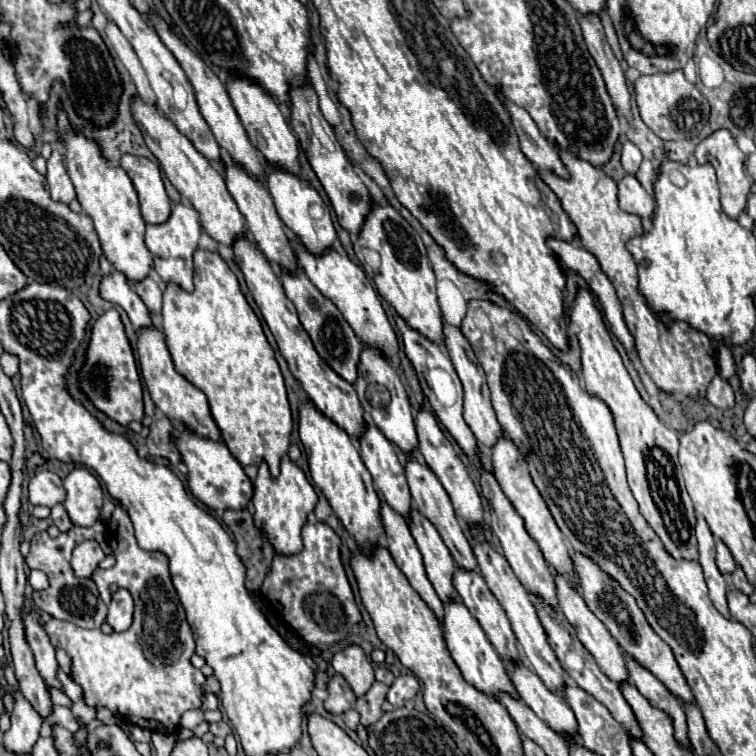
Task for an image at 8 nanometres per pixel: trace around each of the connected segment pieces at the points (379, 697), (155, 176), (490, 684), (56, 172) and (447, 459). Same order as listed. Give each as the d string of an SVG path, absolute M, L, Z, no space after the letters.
M374 682L372 688L356 700L356 710L360 712L360 724L364 728L368 728L376 720L380 720L380 716L382 716L380 706L386 700L386 692L388 692L388 686L384 686L382 682Z
M124 154L120 166L132 178L140 198L140 210L146 224L160 224L170 218L172 204L162 184L162 174L156 162L132 154Z
M450 600L444 602L444 620L442 620L442 634L446 640L446 646L450 650L452 660L456 662L456 666L460 668L462 676L466 678L466 682L470 682L472 686L476 686L478 690L484 690L486 694L496 694L496 692L508 692L514 698L518 698L516 688L512 686L506 666L500 660L498 652L494 650L494 646L490 644L490 640L486 638L482 626L478 624L478 620L468 612L468 608L460 602L460 600Z
M52 152L52 156L48 158L48 172L46 172L46 180L50 184L50 194L56 202L64 202L70 204L76 198L76 190L74 184L66 172L66 166L62 162L60 152Z
M418 410L416 412L416 432L418 432L418 450L422 452L426 464L430 466L430 470L442 482L444 490L448 492L456 514L462 516L468 524L474 524L474 526L484 524L482 522L482 502L480 502L480 494L478 494L476 486L474 486L474 482L470 480L466 466L462 464L462 460L458 458L456 450L452 448L452 444L448 442L448 438L444 436L444 432L440 430L436 418L430 412L426 412L426 410Z

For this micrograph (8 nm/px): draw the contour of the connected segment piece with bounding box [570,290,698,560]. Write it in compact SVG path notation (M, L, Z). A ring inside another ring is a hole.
M582 290L576 296L570 320L578 324L578 340L582 348L582 378L588 394L600 398L612 412L614 426L618 432L622 456L626 460L628 484L638 502L640 514L646 518L650 528L662 540L666 552L676 560L698 560L698 542L696 530L688 520L686 502L682 498L684 478L678 462L678 434L668 428L652 408L638 394L630 374L626 372L618 350L612 344L612 338L604 326L600 310L594 306L590 292Z

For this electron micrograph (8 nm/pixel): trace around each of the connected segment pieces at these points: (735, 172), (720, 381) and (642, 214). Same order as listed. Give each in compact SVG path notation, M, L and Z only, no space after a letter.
M716 130L714 134L710 134L708 138L704 138L698 146L696 146L696 160L698 164L712 164L718 176L718 186L720 186L720 202L722 202L722 210L736 220L744 208L746 208L746 198L750 194L750 180L744 168L744 154L740 152L740 148L736 146L734 138L730 136L728 130Z
M716 376L706 392L706 400L710 404L714 404L718 410L730 410L736 406L736 394L732 390L732 386L728 384L728 380L724 380L722 376Z
M626 176L620 184L618 184L618 200L620 200L620 208L628 214L636 214L642 220L652 220L654 208L656 208L656 200L654 196L650 196L640 182L634 176Z

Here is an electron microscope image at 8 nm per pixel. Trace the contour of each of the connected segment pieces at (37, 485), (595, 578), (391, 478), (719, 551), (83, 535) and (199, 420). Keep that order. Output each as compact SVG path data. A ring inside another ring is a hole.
M48 470L32 476L28 490L30 490L30 494L28 494L30 504L34 504L34 506L52 508L52 506L64 502L64 498L66 498L66 490L62 486L60 476L54 472L48 472Z
M570 552L572 564L574 564L574 574L578 576L578 590L588 604L588 608L604 622L604 626L610 630L610 634L616 638L616 642L622 646L624 652L628 652L634 660L638 660L644 668L648 668L660 682L666 684L666 688L678 696L682 702L694 702L694 696L686 684L686 678L672 654L672 648L654 632L654 628L648 624L644 612L636 604L636 600L612 578L608 576L592 558L580 554L580 552Z
M364 424L364 432L358 438L358 444L360 456L372 474L376 488L398 514L406 516L412 504L412 496L394 444L374 424Z
M716 540L716 566L718 570L724 574L724 578L728 580L732 576L732 572L736 570L736 562L728 550L728 546L722 540Z
M98 520L94 526L90 528L80 528L74 526L70 532L60 534L58 538L50 538L46 532L38 532L32 542L30 542L30 552L26 556L26 564L30 570L42 570L48 574L50 586L43 591L34 591L32 598L35 606L40 610L48 612L50 616L58 618L58 620L68 620L80 628L100 628L106 622L106 614L108 614L108 606L100 602L100 614L98 614L98 590L96 584L90 578L76 578L72 568L70 568L70 554L74 550L76 544L90 540L93 537L106 555L112 554L112 550L106 540L106 526Z
M144 326L138 330L138 342L136 342L136 350L138 350L138 360L140 360L140 370L144 376L144 382L150 390L150 396L154 400L154 404L170 418L176 420L184 426L188 426L190 430L194 430L200 436L212 438L212 440L220 440L220 430L214 424L212 416L210 416L210 408L208 408L208 400L204 396L202 390L198 390L196 386L192 386L184 376L180 376L174 370L170 352L166 348L166 340L162 330L158 330L156 326Z

